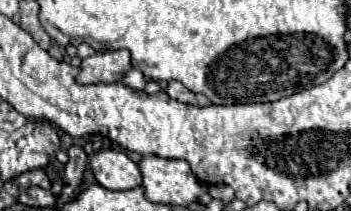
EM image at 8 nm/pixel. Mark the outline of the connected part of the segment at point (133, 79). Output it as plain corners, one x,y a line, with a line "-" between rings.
132,68
132,70
122,78
122,82
124,82
126,86
130,86
130,88
142,90
144,84
146,84
146,78
144,78
144,74
142,74
138,68

